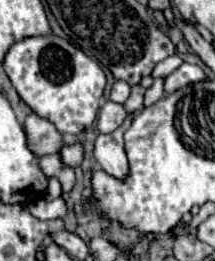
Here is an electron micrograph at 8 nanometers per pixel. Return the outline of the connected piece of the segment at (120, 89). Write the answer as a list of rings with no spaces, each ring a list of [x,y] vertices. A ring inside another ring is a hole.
[[[115,81],[113,91],[111,91],[111,101],[123,105],[129,99],[129,91],[131,91],[131,87],[125,81]]]

